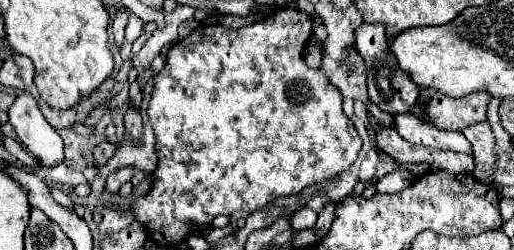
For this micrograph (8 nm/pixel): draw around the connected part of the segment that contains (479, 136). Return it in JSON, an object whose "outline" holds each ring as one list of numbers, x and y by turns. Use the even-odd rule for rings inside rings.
{"outline":[[480,122,478,126,468,126,464,130,464,136,468,138,468,142,472,144,474,150,474,158,476,158,476,168,474,168,474,176,478,180,490,180,490,170,494,168,494,136,490,130,488,122]]}

